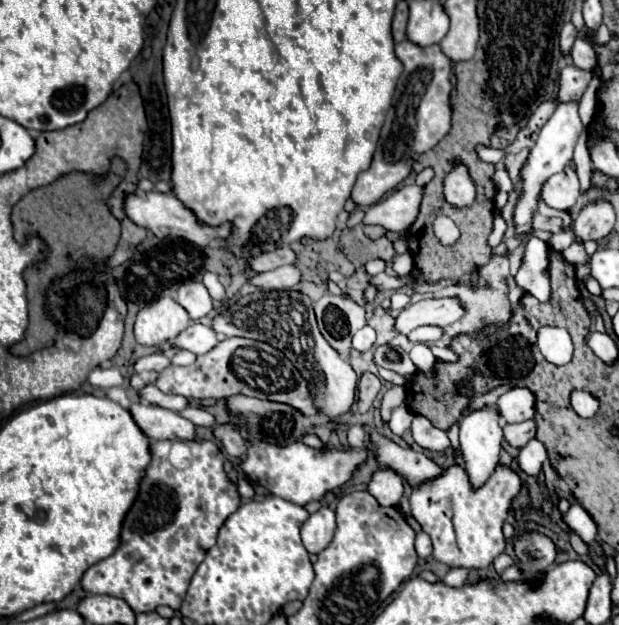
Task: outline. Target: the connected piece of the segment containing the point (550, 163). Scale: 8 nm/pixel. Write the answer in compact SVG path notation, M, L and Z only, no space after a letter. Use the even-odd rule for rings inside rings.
M558 104L558 108L554 110L554 114L550 116L550 120L546 122L546 126L540 130L540 136L536 140L536 144L530 148L530 154L520 170L520 184L522 188L518 190L518 202L514 206L512 218L514 218L514 232L518 236L530 238L536 234L534 226L532 226L532 218L538 212L538 200L542 196L542 186L544 182L558 172L564 172L566 164L572 162L572 152L574 146L578 142L578 138L584 134L584 124L580 122L578 116L578 106L576 104Z

